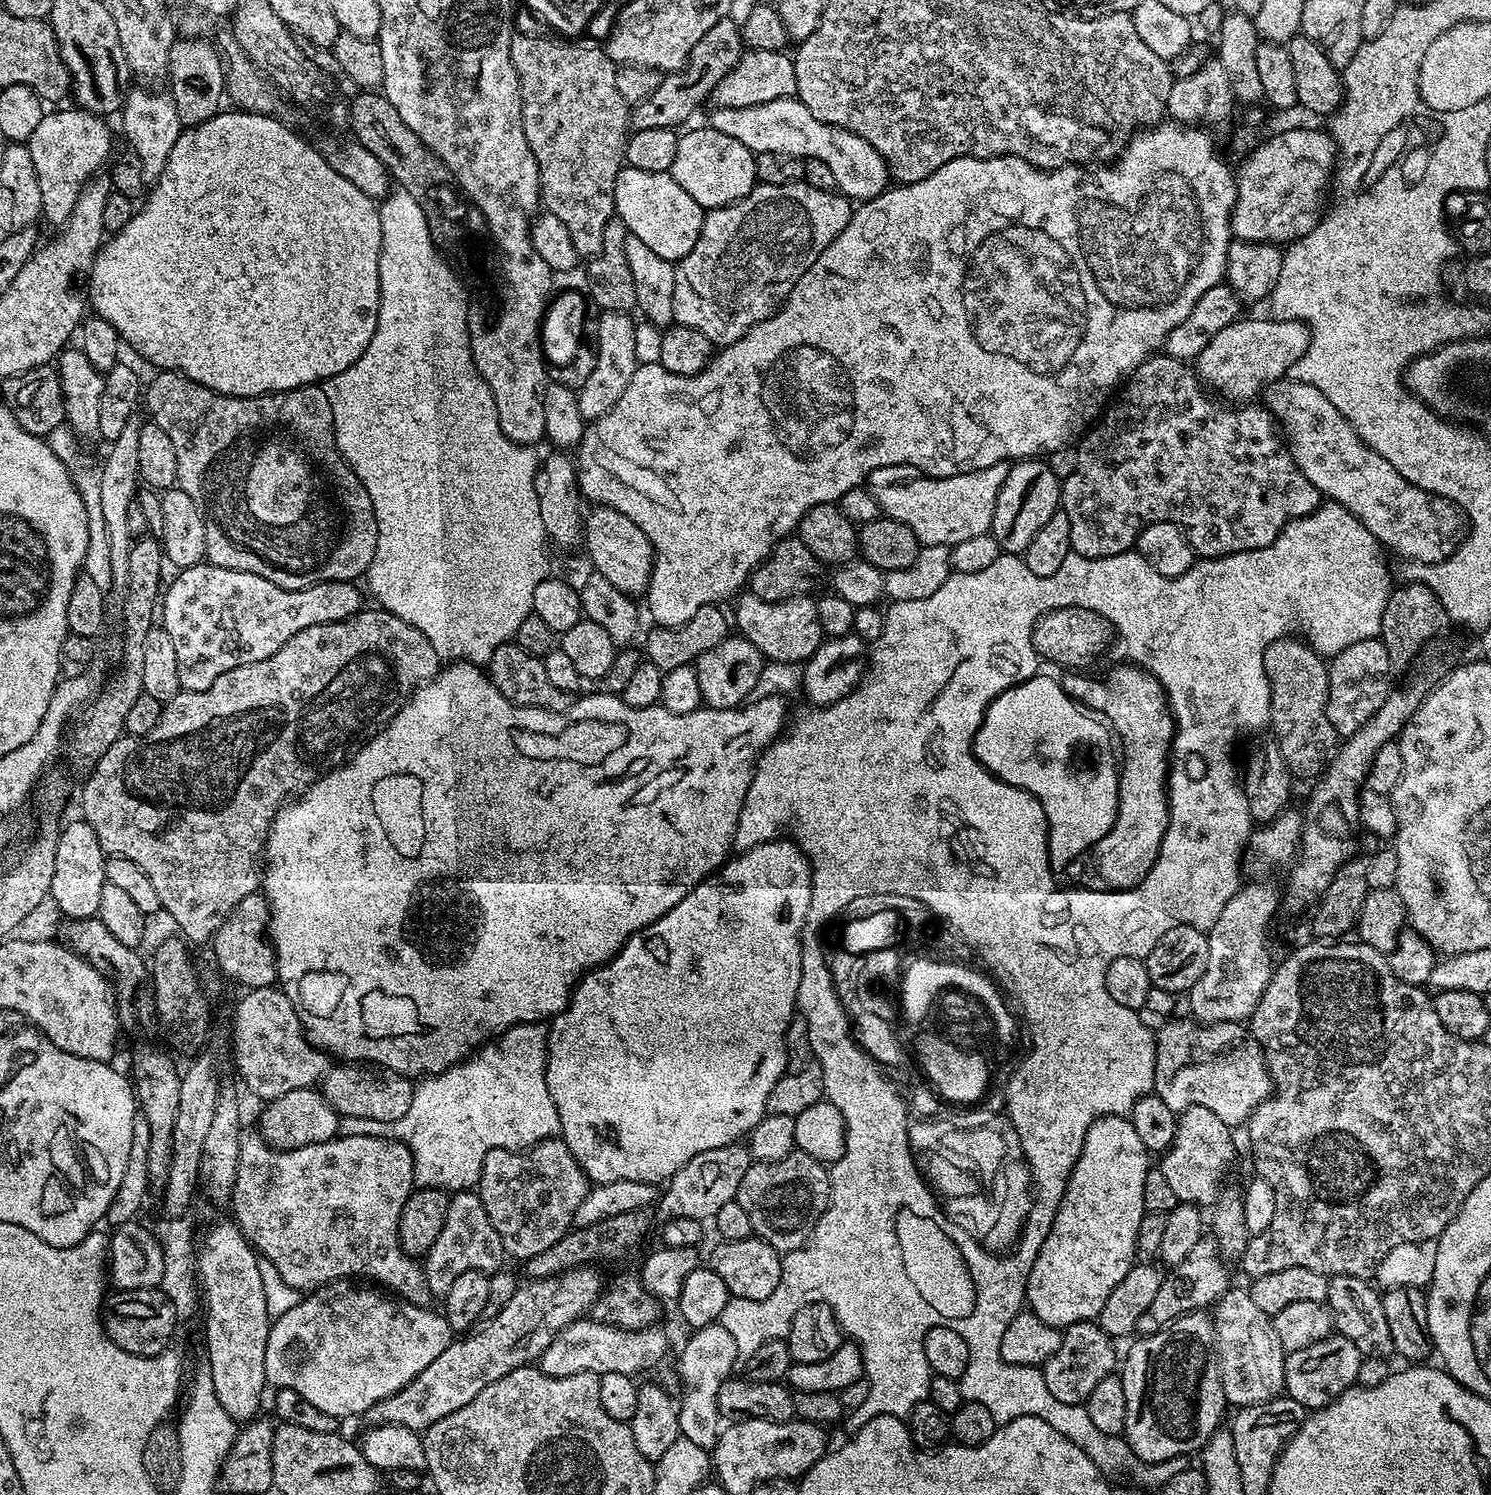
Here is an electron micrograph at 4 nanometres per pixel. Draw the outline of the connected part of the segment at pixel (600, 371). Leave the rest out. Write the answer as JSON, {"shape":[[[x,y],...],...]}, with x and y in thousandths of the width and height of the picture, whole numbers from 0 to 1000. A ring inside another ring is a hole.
{"shape":[[[421,209],[402,209],[400,214],[400,241],[396,253],[388,260],[386,263],[388,274],[390,274],[390,280],[393,282],[400,281],[406,277],[417,266],[420,258],[423,258],[423,253],[425,253],[428,245],[426,237],[426,221],[427,215]]]}

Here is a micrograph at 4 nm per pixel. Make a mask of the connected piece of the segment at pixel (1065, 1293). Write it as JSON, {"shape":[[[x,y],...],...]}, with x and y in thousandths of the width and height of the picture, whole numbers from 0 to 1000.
{"shape":[[[738,746],[731,753],[707,820],[693,841],[689,856],[689,874],[704,887],[713,890],[724,883],[734,884],[744,868],[744,863],[763,845],[762,829],[763,817],[768,812],[766,796],[771,781],[770,775],[770,768],[766,767],[759,748]]]}

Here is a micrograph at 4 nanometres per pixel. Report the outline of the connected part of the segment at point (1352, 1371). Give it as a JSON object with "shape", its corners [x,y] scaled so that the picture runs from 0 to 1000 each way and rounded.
{"shape":[[[898,892],[887,895],[887,898],[881,898],[881,900],[875,900],[874,903],[865,904],[861,908],[861,931],[876,943],[888,942],[909,926],[913,909],[911,900]]]}

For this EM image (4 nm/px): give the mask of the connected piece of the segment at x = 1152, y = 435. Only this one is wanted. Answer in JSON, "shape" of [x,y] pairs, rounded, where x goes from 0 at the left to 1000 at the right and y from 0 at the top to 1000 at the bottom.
{"shape":[[[773,237],[759,248],[734,286],[724,295],[723,312],[712,322],[712,341],[718,346],[721,371],[738,375],[756,369],[765,355],[774,349],[791,351],[800,370],[805,373],[845,368],[857,360],[862,351],[878,345],[886,338],[887,330],[869,311],[850,273],[837,269],[830,276],[820,276],[810,268],[810,264],[803,256],[803,249],[795,241],[783,237]]]}

